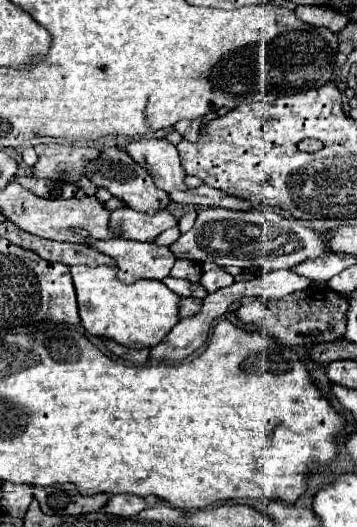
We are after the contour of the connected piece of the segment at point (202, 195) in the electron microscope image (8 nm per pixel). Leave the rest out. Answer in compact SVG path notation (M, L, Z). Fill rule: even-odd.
M141 138L141 140L135 140L131 142L129 146L125 146L125 152L129 152L129 156L139 164L143 166L149 176L153 178L153 184L161 190L165 190L169 194L169 198L173 202L179 202L179 204L193 204L198 207L222 207L231 208L231 210L253 210L253 208L261 208L261 204L253 202L253 200L241 200L241 198L235 198L235 196L227 196L218 189L211 188L205 184L199 188L188 189L184 184L186 177L185 171L181 166L179 153L176 146L173 146L167 138Z

